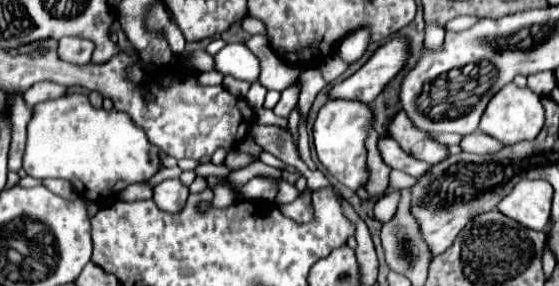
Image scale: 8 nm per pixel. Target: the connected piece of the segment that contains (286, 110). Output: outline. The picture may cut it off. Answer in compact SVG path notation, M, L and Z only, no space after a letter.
M293 85L293 87L289 87L289 89L285 89L283 93L281 93L281 99L279 99L279 103L275 105L275 115L279 115L279 117L289 117L289 113L293 111L293 107L297 105L297 95L299 95L299 89L297 89L297 85Z

